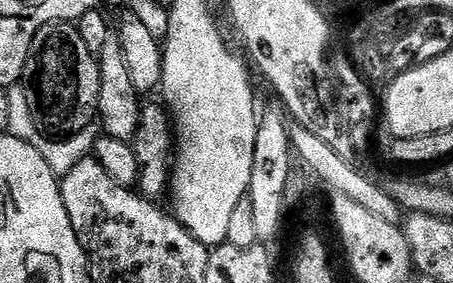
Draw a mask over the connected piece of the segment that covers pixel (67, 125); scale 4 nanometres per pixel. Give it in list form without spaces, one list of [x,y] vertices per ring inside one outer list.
[[[56,22],[41,26],[35,32],[35,44],[31,48],[31,57],[27,59],[22,81],[25,98],[29,98],[29,110],[40,128],[51,134],[67,138],[72,134],[83,134],[97,116],[99,106],[99,61],[96,53],[85,46],[78,27],[71,22]]]

